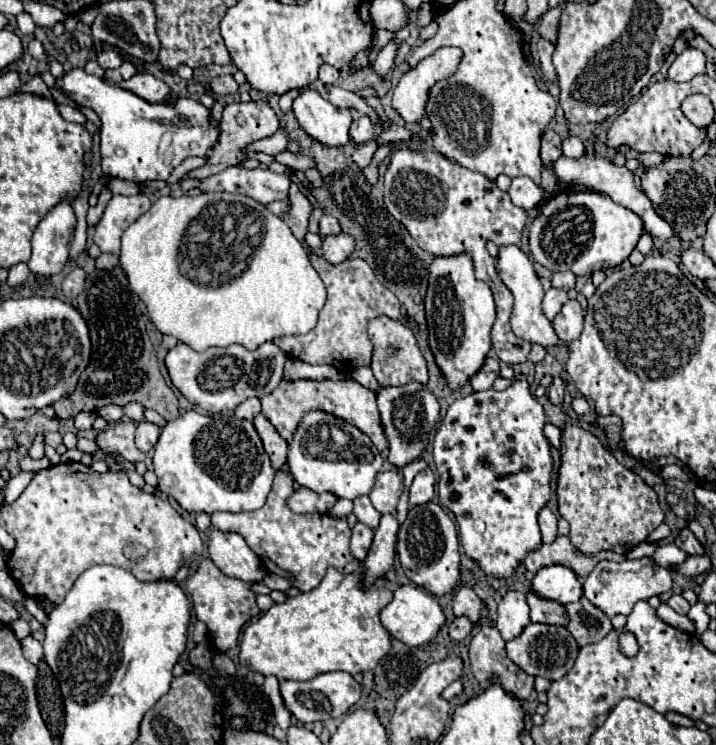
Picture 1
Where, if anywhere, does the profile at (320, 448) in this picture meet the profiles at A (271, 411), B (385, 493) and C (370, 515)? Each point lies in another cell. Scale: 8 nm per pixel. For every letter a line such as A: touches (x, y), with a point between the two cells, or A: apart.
A: touches (343, 420)
B: touches (373, 483)
C: touches (361, 495)

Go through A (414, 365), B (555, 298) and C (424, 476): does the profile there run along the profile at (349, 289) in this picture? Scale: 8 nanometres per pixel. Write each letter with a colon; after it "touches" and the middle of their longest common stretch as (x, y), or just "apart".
A: touches (369, 337)
B: apart
C: apart

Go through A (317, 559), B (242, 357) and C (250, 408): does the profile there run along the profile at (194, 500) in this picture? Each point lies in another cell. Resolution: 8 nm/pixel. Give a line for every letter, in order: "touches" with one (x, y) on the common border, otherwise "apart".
A: touches (250, 510)
B: touches (211, 413)
C: touches (241, 418)

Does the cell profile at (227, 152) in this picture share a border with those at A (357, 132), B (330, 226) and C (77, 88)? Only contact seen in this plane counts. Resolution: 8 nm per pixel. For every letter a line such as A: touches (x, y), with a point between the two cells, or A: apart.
A: apart
B: apart
C: touches (217, 139)

